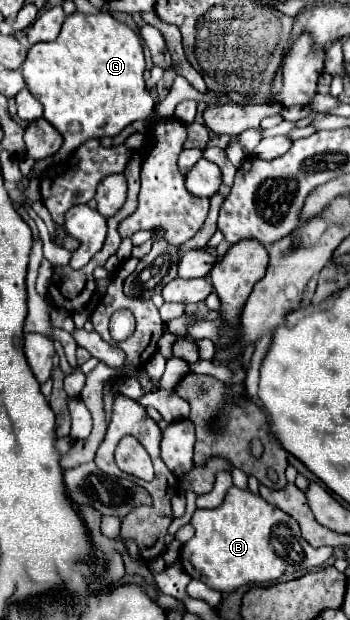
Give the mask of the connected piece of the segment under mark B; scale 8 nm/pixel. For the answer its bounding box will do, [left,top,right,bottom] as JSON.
[181,486,333,592]

